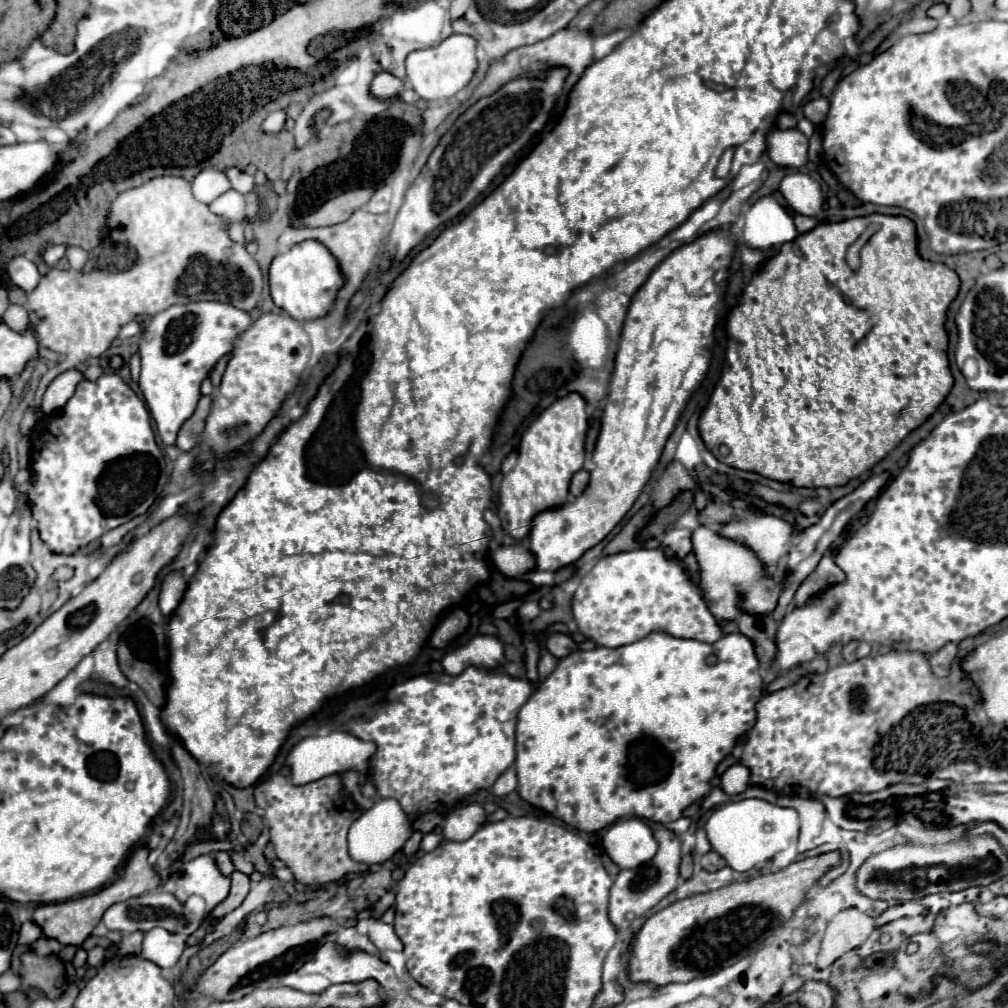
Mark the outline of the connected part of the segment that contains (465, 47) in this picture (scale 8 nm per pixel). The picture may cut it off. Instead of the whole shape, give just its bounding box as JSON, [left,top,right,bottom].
[405,35,477,101]

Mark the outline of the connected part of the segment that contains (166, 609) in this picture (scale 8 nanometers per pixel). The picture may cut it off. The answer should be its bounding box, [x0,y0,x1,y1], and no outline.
[159,571,187,619]

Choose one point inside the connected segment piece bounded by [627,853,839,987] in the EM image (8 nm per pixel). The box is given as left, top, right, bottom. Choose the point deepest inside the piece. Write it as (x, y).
(692, 938)

